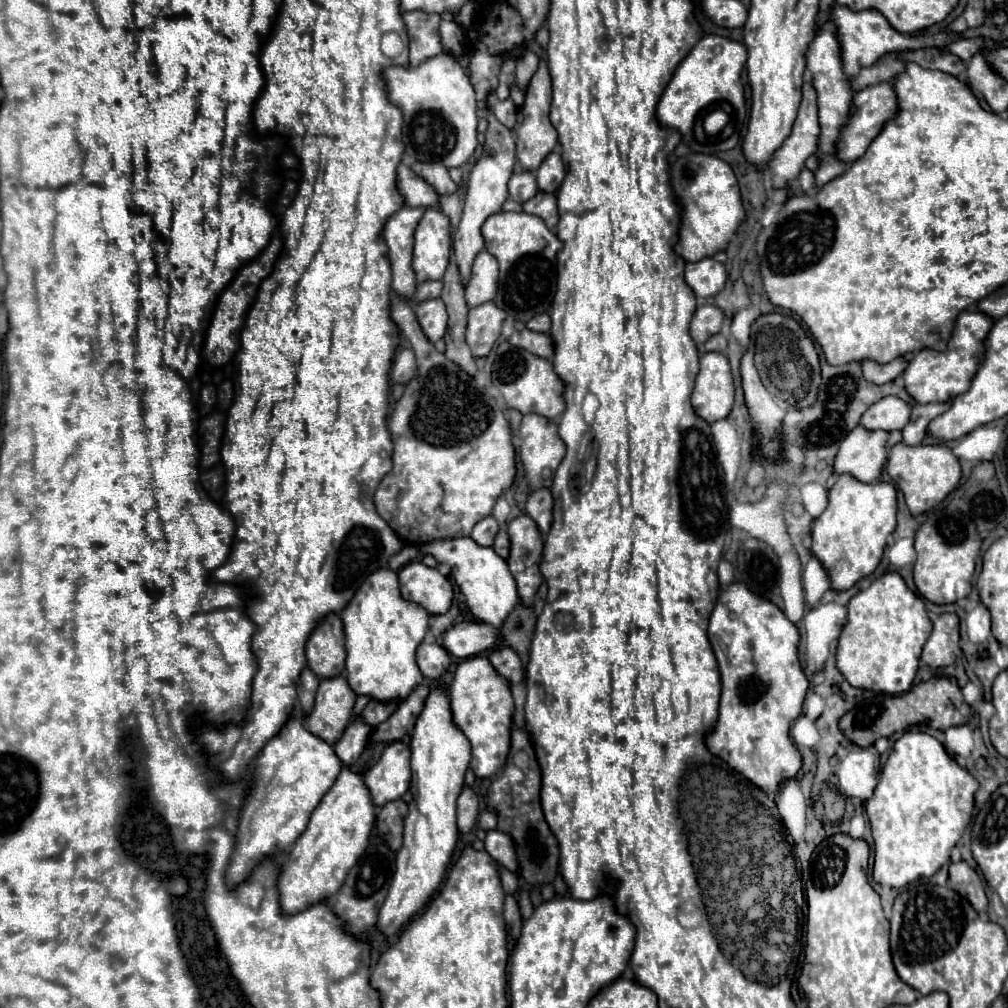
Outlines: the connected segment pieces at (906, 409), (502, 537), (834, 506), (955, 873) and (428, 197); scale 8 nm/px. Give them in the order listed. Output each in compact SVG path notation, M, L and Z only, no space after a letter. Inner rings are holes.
M884 397L878 403L874 403L862 417L862 425L866 429L884 429L884 431L894 431L894 429L904 429L910 421L910 411L912 407L900 399L900 397Z
M498 531L496 541L494 541L494 551L502 559L508 559L508 555L510 555L510 539L508 539L508 533L506 531Z
M844 473L828 495L826 511L812 527L812 553L822 561L830 575L832 589L850 589L862 577L868 577L880 563L888 535L896 529L896 487L876 481L862 483Z
M958 861L958 863L950 865L948 881L950 881L950 887L956 889L962 897L966 897L978 913L986 911L988 899L986 899L982 881L980 881L978 873L966 861Z
M400 165L398 167L398 187L402 195L406 197L406 205L410 207L438 207L440 195L432 185L428 185L420 175L416 175L410 167Z

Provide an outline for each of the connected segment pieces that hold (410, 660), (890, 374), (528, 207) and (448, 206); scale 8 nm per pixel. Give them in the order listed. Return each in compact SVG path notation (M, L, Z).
M384 567L370 573L356 589L350 603L340 611L346 633L346 677L356 695L370 695L378 701L406 699L422 681L416 665L416 647L428 629L428 611L406 601L398 589L398 573Z
M898 357L890 363L876 363L872 359L866 359L862 361L862 369L864 369L864 377L868 377L868 381L876 383L876 385L882 385L882 383L888 383L892 379L896 379L898 375L904 373L904 369L908 367L908 363L904 361L904 357Z
M538 191L532 199L528 199L524 203L524 211L544 219L550 229L554 229L558 223L558 209L556 209L556 195L554 193Z
M458 189L454 193L450 193L448 197L442 197L442 211L450 217L450 223L452 227L456 227L460 223L460 217L462 217L462 207L464 207L464 199L466 199L466 193L464 189Z

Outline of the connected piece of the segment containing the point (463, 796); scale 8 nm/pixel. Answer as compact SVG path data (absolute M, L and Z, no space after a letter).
M464 787L458 797L458 829L462 833L468 833L476 825L478 815L478 795L474 787Z

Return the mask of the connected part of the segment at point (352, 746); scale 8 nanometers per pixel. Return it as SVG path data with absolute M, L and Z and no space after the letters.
M356 717L344 729L342 737L334 745L334 751L344 765L352 765L362 755L362 751L366 749L366 743L368 743L368 735L370 735L370 727L364 723L362 717Z

